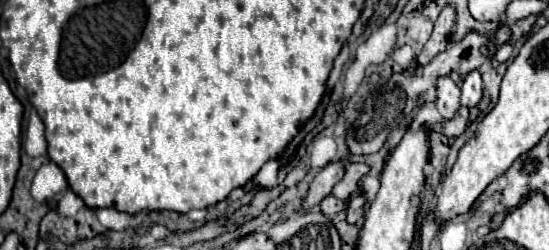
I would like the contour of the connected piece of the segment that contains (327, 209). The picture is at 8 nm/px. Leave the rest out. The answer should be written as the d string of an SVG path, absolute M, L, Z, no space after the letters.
M329 195L329 197L325 197L321 201L321 213L327 215L327 217L333 217L333 215L337 215L343 209L345 209L345 201L341 201L341 199L333 197L333 195Z

